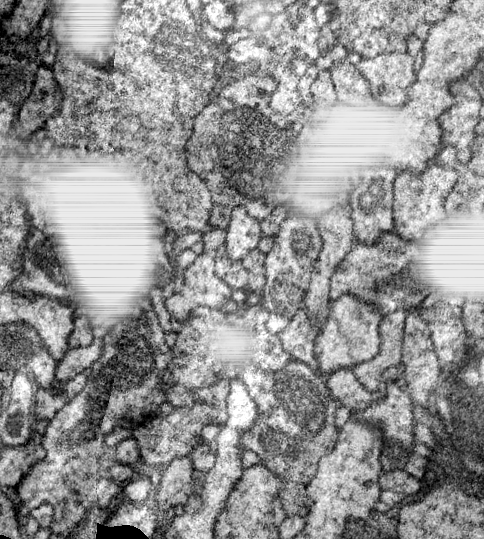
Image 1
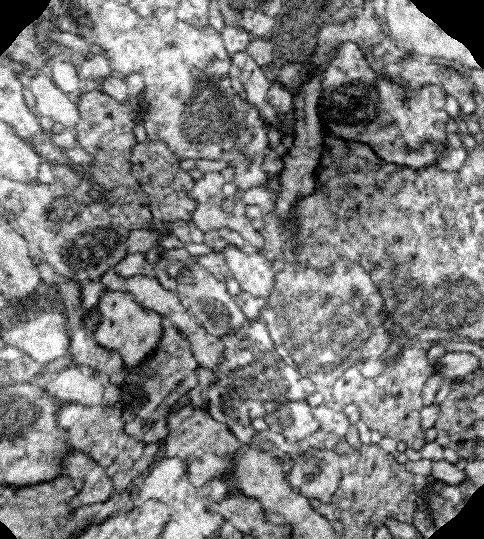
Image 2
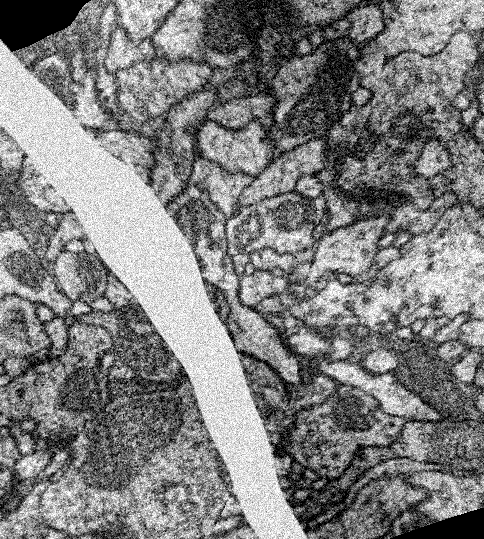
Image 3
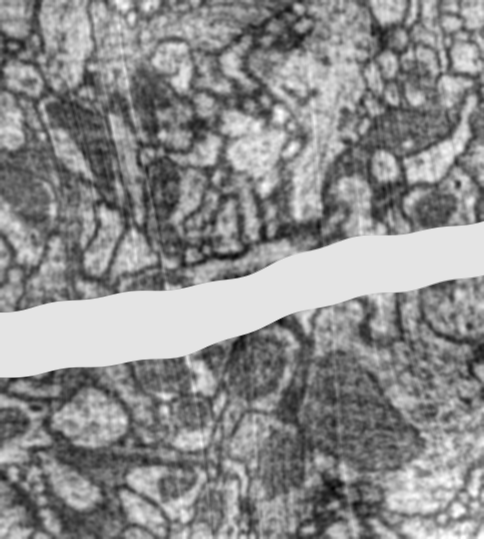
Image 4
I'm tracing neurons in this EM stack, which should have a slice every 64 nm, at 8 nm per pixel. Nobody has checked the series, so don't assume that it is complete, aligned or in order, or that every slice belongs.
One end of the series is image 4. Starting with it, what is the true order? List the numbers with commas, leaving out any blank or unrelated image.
4, 3, 2, 1

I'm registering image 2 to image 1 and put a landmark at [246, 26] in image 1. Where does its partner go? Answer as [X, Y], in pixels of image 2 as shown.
[429, 382]

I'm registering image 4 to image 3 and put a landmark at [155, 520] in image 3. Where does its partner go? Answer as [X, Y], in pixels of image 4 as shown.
[462, 425]

